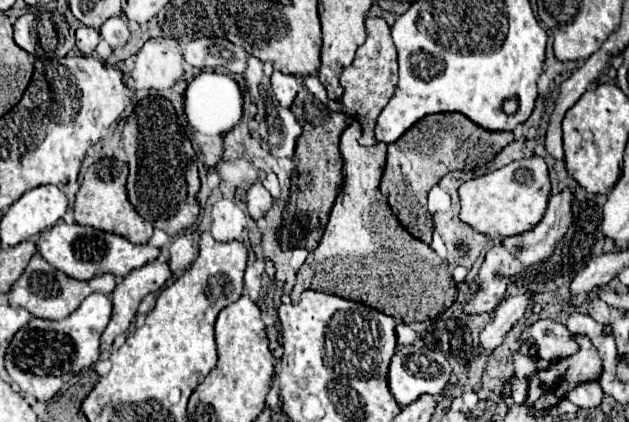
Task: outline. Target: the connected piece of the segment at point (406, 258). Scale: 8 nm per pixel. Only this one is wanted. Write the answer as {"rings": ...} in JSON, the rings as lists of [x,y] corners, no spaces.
{"rings":[[[352,121],[350,127],[340,137],[340,153],[344,159],[344,187],[336,197],[336,203],[330,213],[330,221],[326,225],[320,245],[308,255],[304,265],[298,269],[296,285],[290,295],[292,303],[296,303],[304,291],[312,289],[312,291],[324,291],[328,295],[340,295],[342,299],[352,299],[356,303],[364,303],[372,309],[384,311],[386,315],[402,323],[434,319],[456,301],[456,281],[452,279],[448,263],[442,257],[438,257],[438,253],[430,245],[412,237],[400,225],[386,197],[380,193],[378,187],[380,187],[384,163],[386,163],[386,143],[362,147],[358,143],[360,135],[362,135],[360,123]]]}

